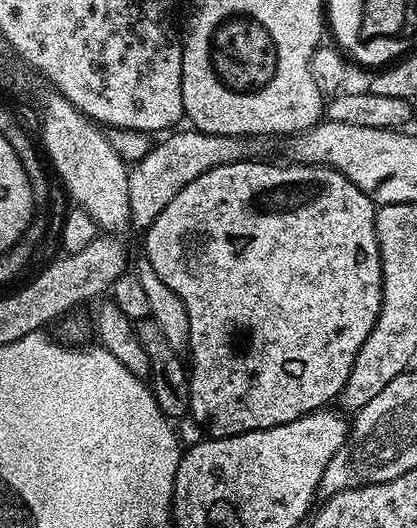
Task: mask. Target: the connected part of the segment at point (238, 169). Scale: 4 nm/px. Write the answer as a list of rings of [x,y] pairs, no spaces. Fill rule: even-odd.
[[[248,159],[225,163],[224,166],[204,168],[157,215],[157,219],[145,231],[147,251],[145,257],[161,281],[170,287],[181,302],[189,317],[187,345],[191,353],[189,361],[189,384],[191,386],[190,416],[195,416],[199,425],[208,429],[211,437],[232,437],[249,431],[261,431],[293,419],[301,419],[307,413],[330,406],[345,387],[352,367],[355,366],[357,351],[361,343],[373,331],[383,305],[383,260],[379,257],[379,240],[375,230],[377,206],[371,198],[337,170],[318,165],[266,165],[263,161]]]

